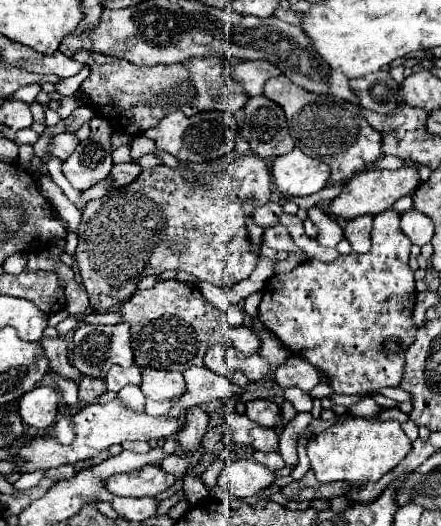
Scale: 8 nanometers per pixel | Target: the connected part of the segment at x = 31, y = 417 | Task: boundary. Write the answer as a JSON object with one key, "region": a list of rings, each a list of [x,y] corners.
{"region":[[[49,386],[33,388],[31,392],[23,394],[19,402],[21,420],[25,420],[27,426],[33,426],[37,430],[45,430],[55,422],[57,416],[57,400],[59,394]]]}

